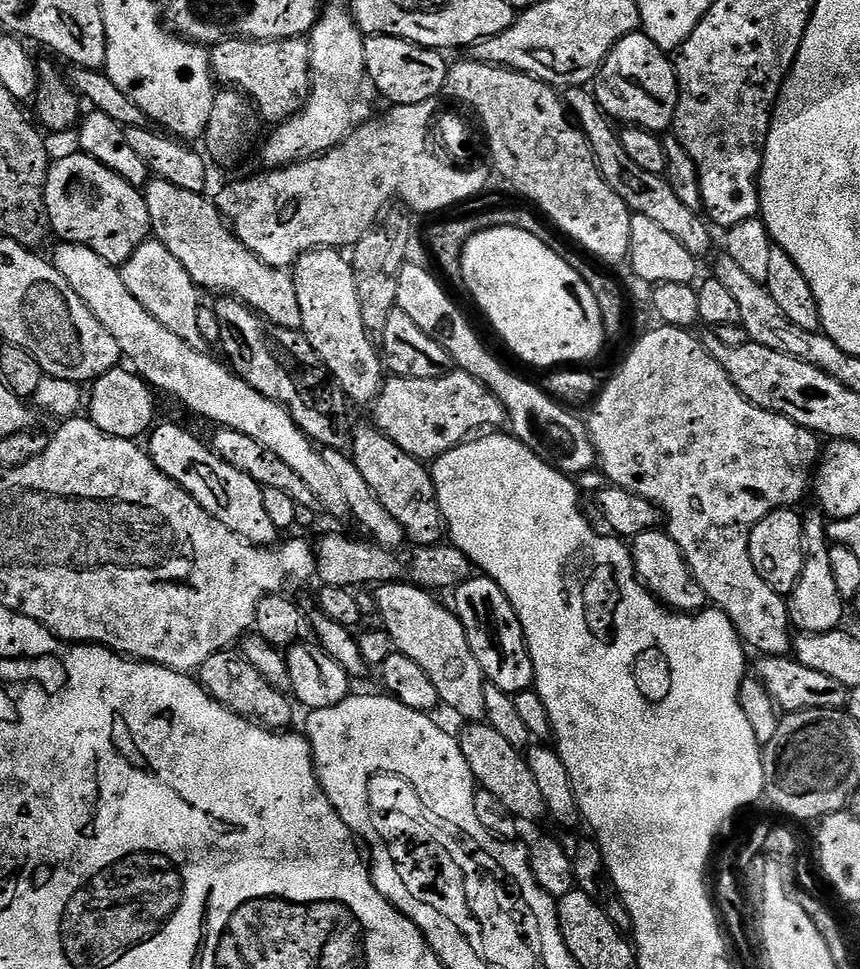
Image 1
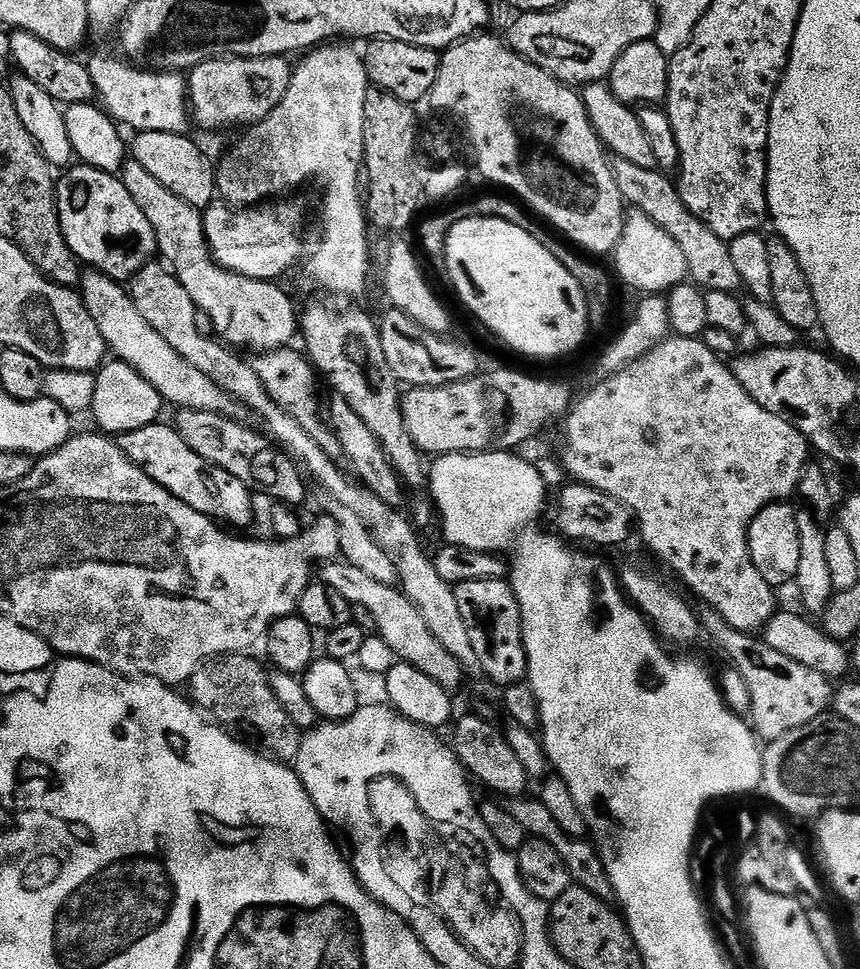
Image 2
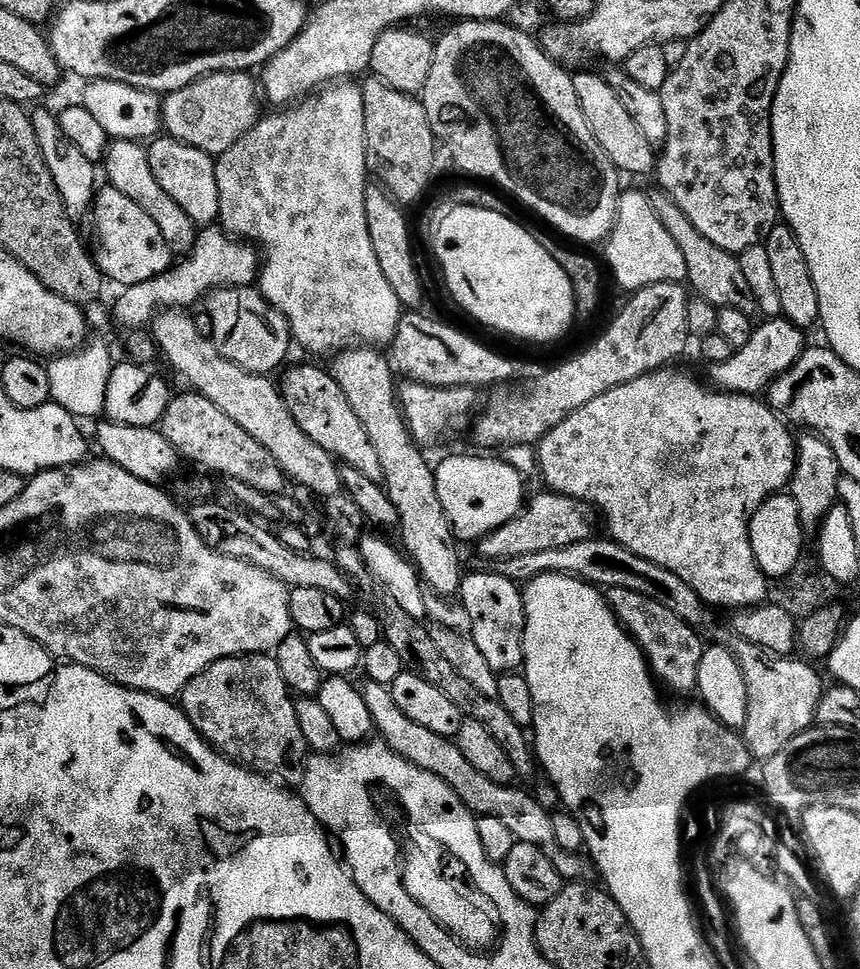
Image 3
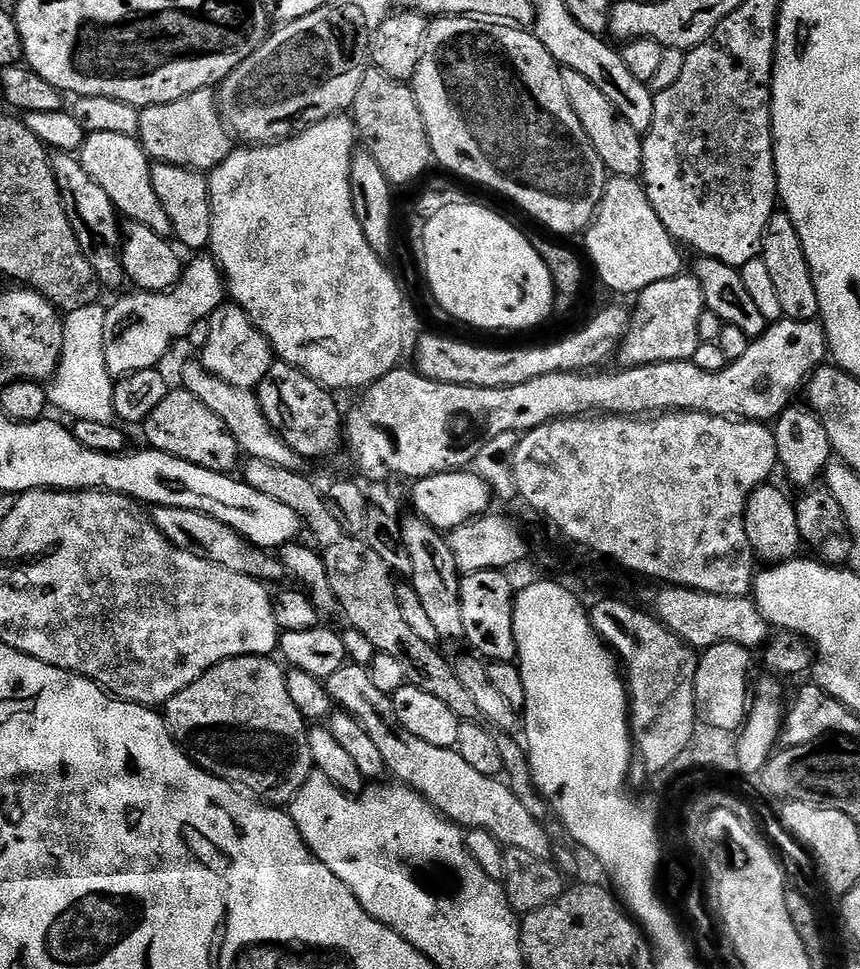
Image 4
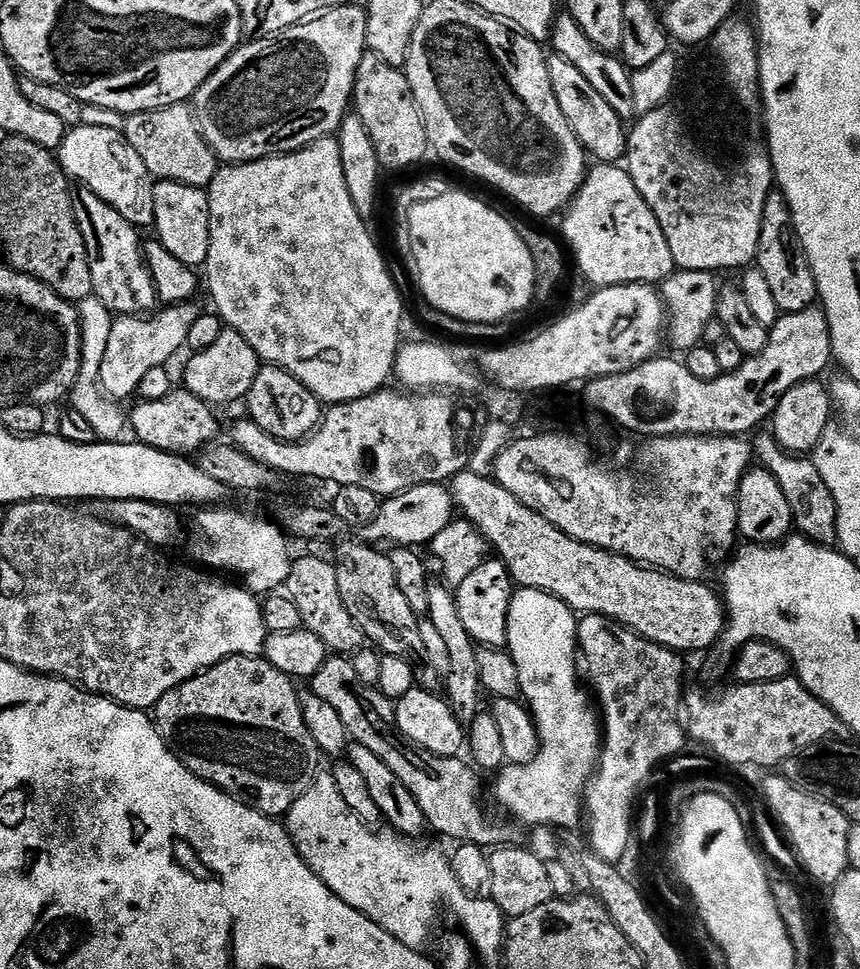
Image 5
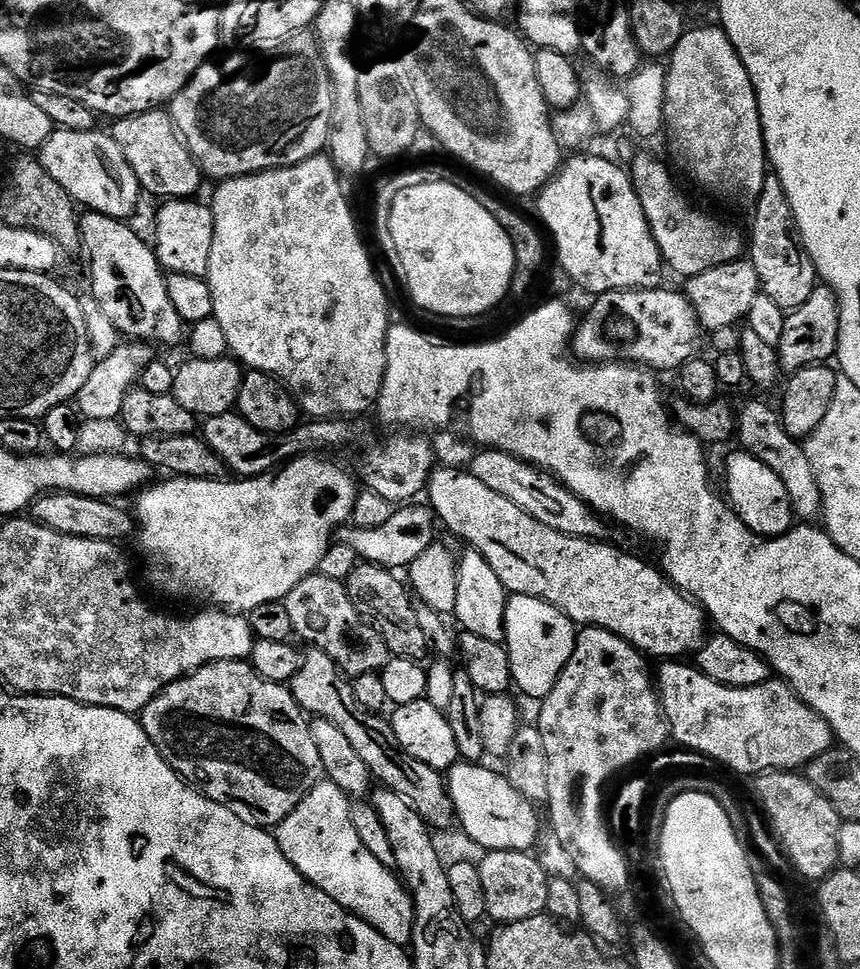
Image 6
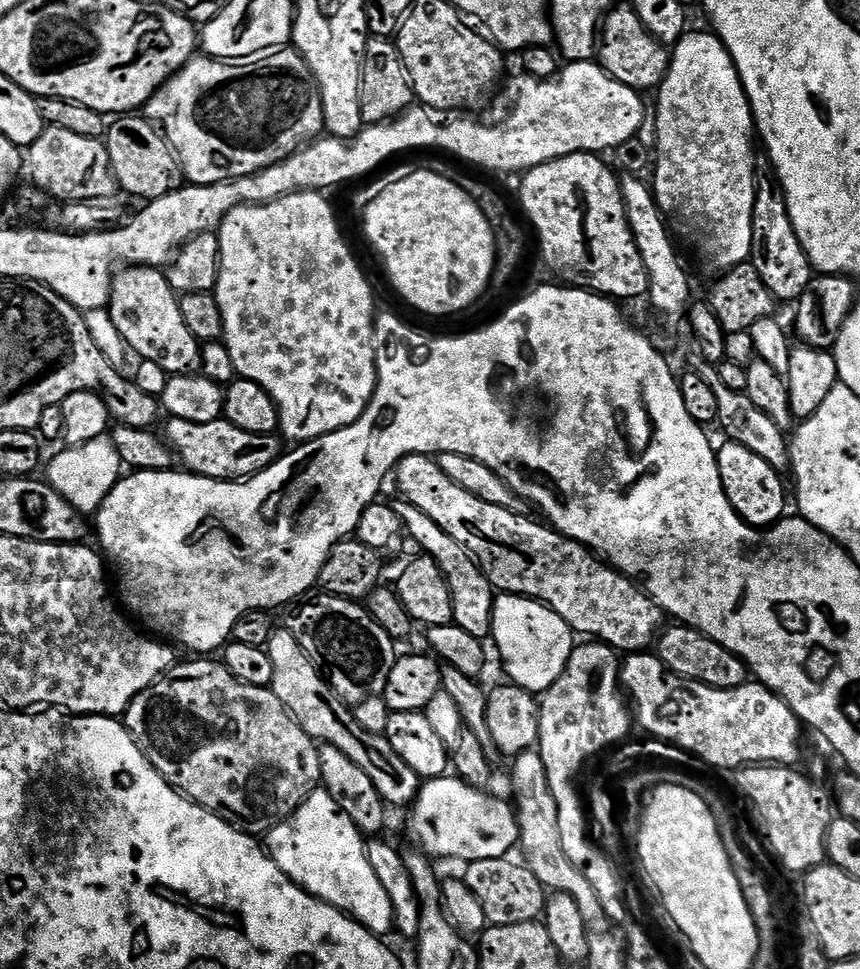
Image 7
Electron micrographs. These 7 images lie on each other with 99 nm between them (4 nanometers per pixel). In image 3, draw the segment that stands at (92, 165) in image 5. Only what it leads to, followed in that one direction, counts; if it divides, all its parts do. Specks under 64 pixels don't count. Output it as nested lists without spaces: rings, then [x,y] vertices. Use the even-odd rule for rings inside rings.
[[[112,140],[109,143],[107,153],[102,161],[102,172],[108,175],[107,183],[111,187],[117,188],[130,202],[138,202],[154,222],[158,222],[158,230],[162,230],[162,238],[167,242],[168,247],[176,254],[187,254],[192,251],[192,246],[196,242],[198,235],[190,217],[158,186],[158,178],[154,178],[154,173],[150,171],[148,154],[143,143],[135,140]]]

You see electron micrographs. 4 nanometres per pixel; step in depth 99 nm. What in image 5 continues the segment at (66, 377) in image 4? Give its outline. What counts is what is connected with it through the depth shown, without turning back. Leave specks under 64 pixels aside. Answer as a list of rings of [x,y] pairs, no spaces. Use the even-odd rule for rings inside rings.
[[[93,295],[79,301],[78,311],[82,362],[80,363],[80,376],[70,393],[71,407],[78,414],[82,414],[82,418],[86,418],[86,422],[90,422],[90,426],[94,426],[97,441],[120,442],[126,436],[126,412],[120,409],[123,407],[117,401],[105,396],[104,389],[100,387],[100,360],[106,354],[107,343],[110,342],[114,313],[106,306],[102,306],[100,299]]]

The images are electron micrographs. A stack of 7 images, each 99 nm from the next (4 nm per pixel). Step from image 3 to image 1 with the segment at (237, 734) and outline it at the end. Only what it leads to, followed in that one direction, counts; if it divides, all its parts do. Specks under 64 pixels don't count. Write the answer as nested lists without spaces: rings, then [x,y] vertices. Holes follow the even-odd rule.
[[[236,650],[216,652],[198,669],[198,679],[222,706],[269,730],[284,730],[292,720],[294,704],[285,693],[274,690],[244,655]]]

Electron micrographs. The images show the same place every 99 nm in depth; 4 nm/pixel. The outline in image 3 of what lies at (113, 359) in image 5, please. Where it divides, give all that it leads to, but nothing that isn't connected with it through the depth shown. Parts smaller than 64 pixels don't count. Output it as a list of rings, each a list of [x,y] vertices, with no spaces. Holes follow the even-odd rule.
[[[208,226],[197,235],[192,251],[183,257],[184,260],[171,270],[164,272],[158,278],[150,278],[150,282],[138,282],[134,286],[124,288],[116,300],[116,320],[124,328],[144,330],[155,321],[156,317],[165,310],[188,310],[191,304],[205,299],[217,288],[246,288],[255,285],[258,280],[258,252],[255,247],[233,238],[227,232],[216,226]]]

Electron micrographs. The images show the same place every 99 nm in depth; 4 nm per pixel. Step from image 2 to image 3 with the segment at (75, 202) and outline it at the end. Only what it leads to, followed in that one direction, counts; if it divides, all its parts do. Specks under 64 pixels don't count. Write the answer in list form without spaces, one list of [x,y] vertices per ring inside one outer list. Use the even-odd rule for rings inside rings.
[[[104,186],[97,191],[90,220],[96,223],[96,236],[100,239],[94,247],[94,259],[105,281],[112,283],[113,280],[119,286],[129,288],[138,282],[150,282],[150,278],[158,278],[173,267],[174,253],[162,238],[158,222],[117,188]]]

